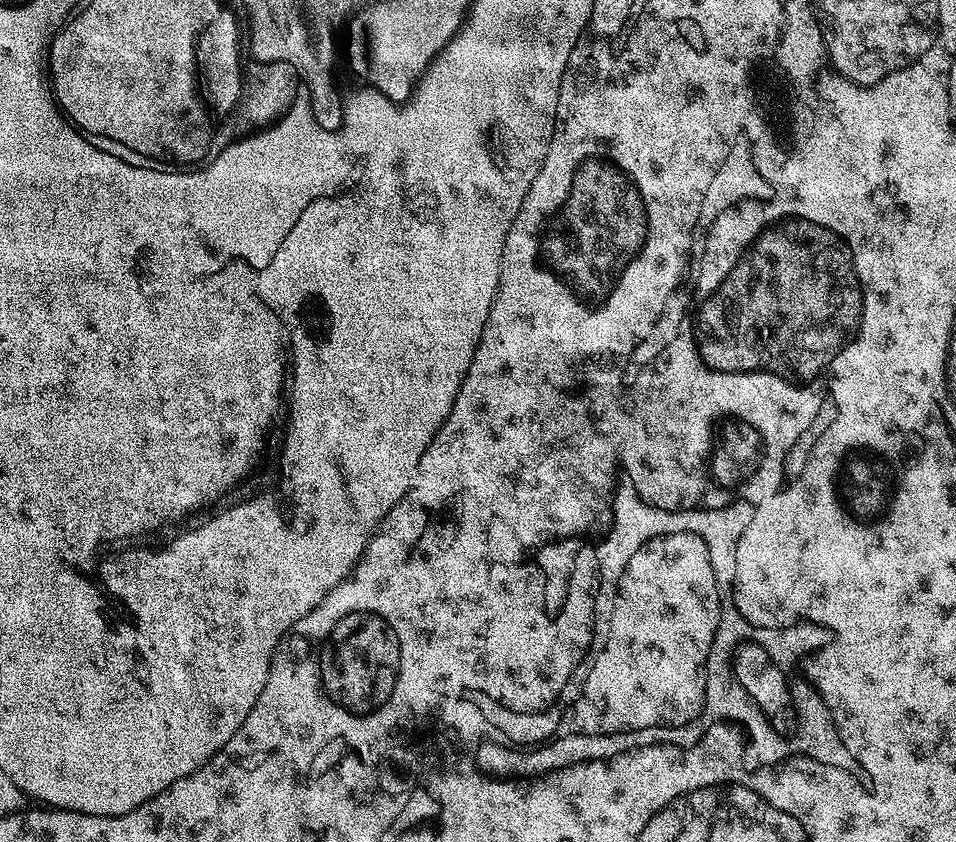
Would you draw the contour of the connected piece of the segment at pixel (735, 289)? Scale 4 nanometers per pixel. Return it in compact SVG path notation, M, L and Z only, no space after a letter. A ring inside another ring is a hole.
M784 212L784 216L764 220L752 232L752 240L736 252L732 268L720 276L720 284L708 296L688 304L688 344L700 360L700 368L708 368L716 376L772 376L772 380L804 392L804 388L828 380L836 360L860 340L864 308L868 308L868 296L864 296L864 280L860 280L856 252L852 252L848 236L836 232L832 224L808 220L800 212Z

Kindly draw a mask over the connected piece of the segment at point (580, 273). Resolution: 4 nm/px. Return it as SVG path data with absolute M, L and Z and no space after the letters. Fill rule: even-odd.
M592 152L592 156L580 156L580 160L576 160L564 200L560 200L560 204L540 220L540 228L536 228L536 268L548 272L548 276L552 276L584 312L600 312L600 308L608 308L608 300L616 296L624 272L644 256L648 236L652 236L652 216L648 216L648 200L644 200L636 176L632 176L612 152Z

